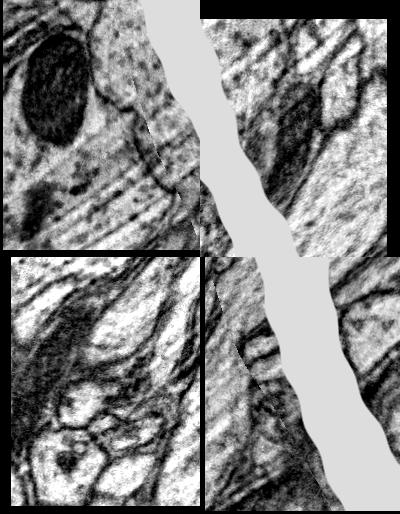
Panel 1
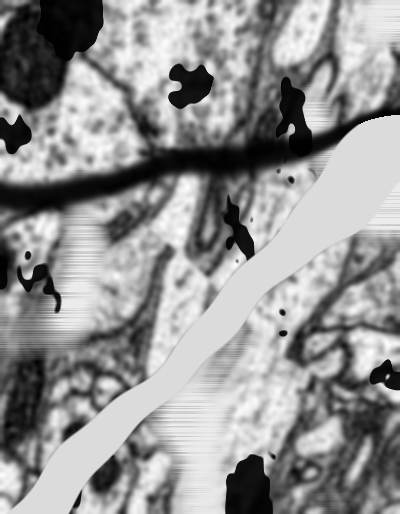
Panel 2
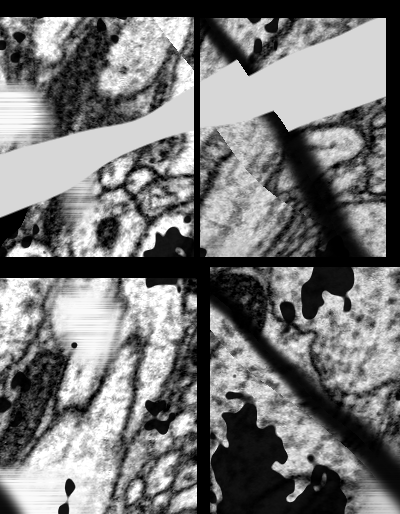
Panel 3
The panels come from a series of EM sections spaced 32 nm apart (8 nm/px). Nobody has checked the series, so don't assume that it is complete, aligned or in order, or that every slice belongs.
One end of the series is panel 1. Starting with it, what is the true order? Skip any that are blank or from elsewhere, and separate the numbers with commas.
1, 3, 2

